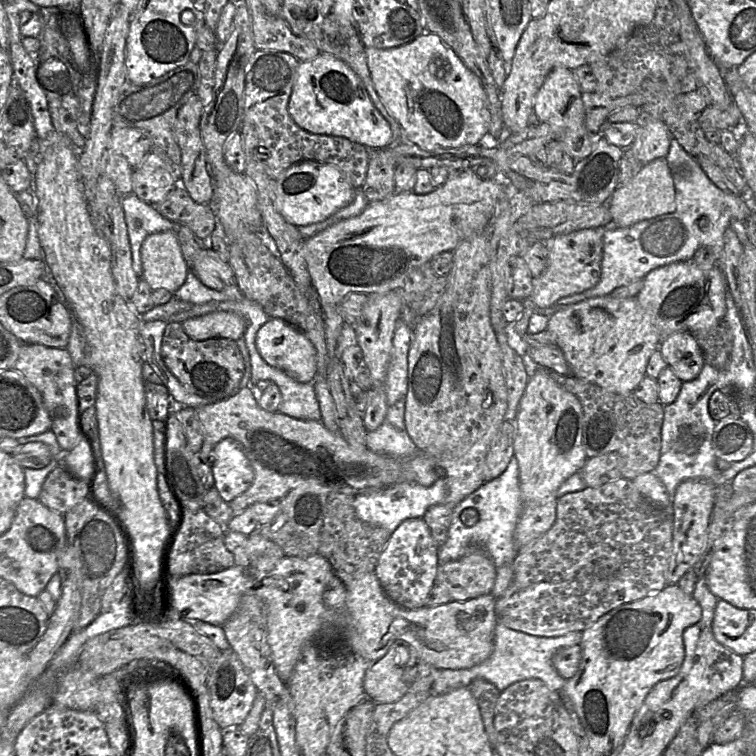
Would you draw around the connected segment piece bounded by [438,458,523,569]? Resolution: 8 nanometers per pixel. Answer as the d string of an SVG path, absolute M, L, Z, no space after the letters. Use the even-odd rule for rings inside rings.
M512 458L500 476L484 482L454 507L447 539L438 550L438 564L443 565L457 560L475 549L483 549L491 557L497 569L511 564L519 550L514 540L514 533L522 509L519 466L517 460ZM469 508L474 508L479 513L478 522L471 527L465 526L462 521L462 514Z

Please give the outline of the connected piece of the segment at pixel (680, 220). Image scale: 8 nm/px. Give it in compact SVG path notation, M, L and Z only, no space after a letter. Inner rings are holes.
M674 138L665 158L674 179L676 203L674 212L638 222L630 227L605 229L602 274L599 283L591 289L567 296L566 305L609 295L617 288L643 280L647 274L657 268L692 259L696 252L705 246L713 248L719 260L724 246L724 233L729 227L735 231L743 245L751 243L745 227L749 208L742 194L728 194L719 189L697 160ZM701 218L707 224L704 230L698 224Z

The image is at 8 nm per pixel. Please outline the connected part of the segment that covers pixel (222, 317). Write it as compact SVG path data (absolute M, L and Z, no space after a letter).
M217 311L185 320L182 327L194 340L203 341L210 338L227 338L240 340L246 329L246 321L233 312Z

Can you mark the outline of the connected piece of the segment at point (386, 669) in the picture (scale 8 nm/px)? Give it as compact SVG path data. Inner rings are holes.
M403 640L395 641L386 654L375 662L371 662L363 679L366 698L374 703L389 703L400 699L410 686L403 680L406 670L417 666L418 657L415 649L408 648L408 660L403 665L395 664L397 646L407 646Z

